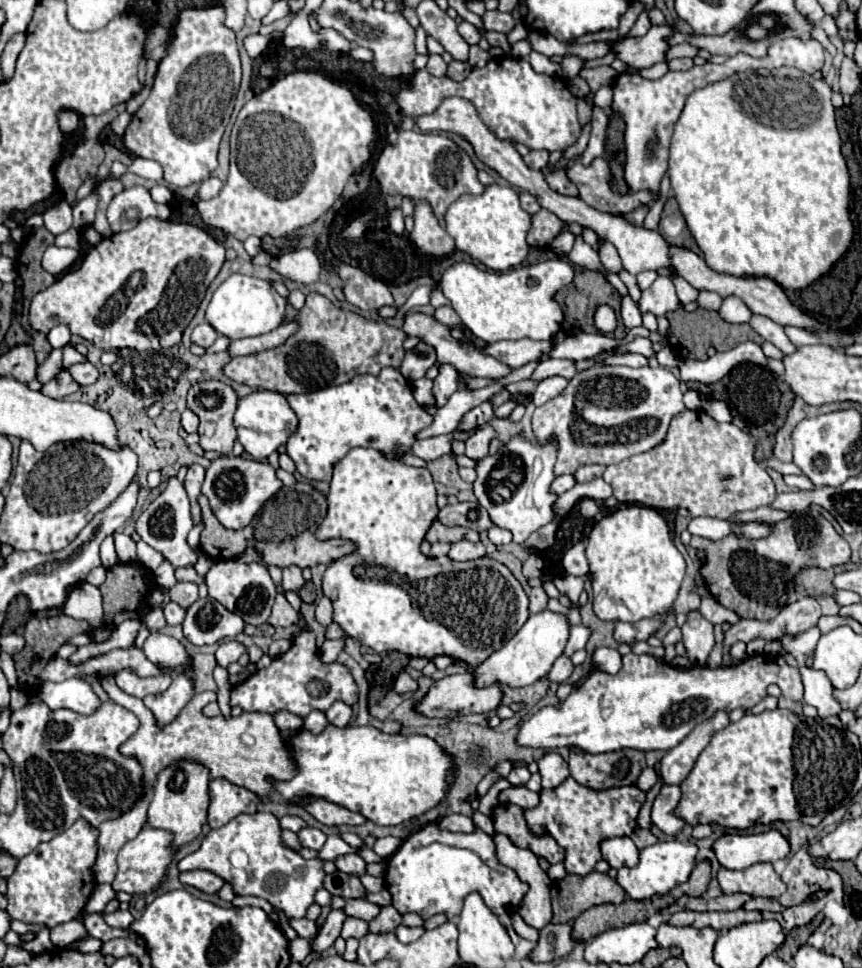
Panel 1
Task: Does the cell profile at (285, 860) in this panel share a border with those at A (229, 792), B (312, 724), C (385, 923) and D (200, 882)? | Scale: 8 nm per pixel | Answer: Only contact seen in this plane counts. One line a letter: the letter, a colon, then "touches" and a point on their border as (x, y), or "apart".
A: touches (233, 818)
B: apart
C: apart
D: touches (206, 870)

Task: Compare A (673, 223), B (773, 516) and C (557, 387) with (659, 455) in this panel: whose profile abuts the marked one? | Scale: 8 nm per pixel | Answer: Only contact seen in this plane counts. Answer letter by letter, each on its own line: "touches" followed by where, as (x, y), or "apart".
A: apart
B: touches (750, 510)
C: apart

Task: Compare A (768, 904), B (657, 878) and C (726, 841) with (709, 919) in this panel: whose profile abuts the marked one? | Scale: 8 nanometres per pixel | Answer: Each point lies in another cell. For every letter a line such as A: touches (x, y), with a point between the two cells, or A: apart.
A: touches (752, 909)
B: apart
C: apart

